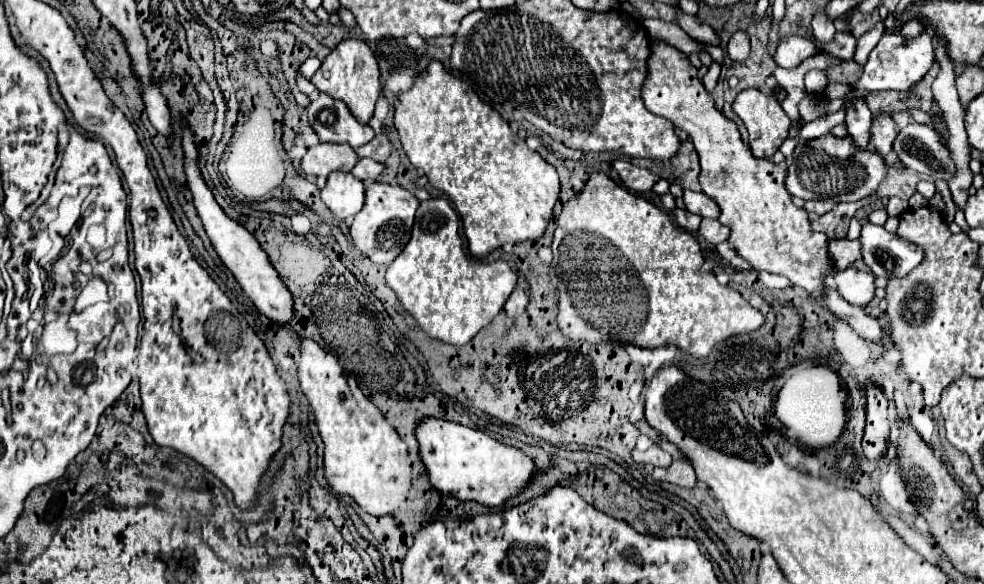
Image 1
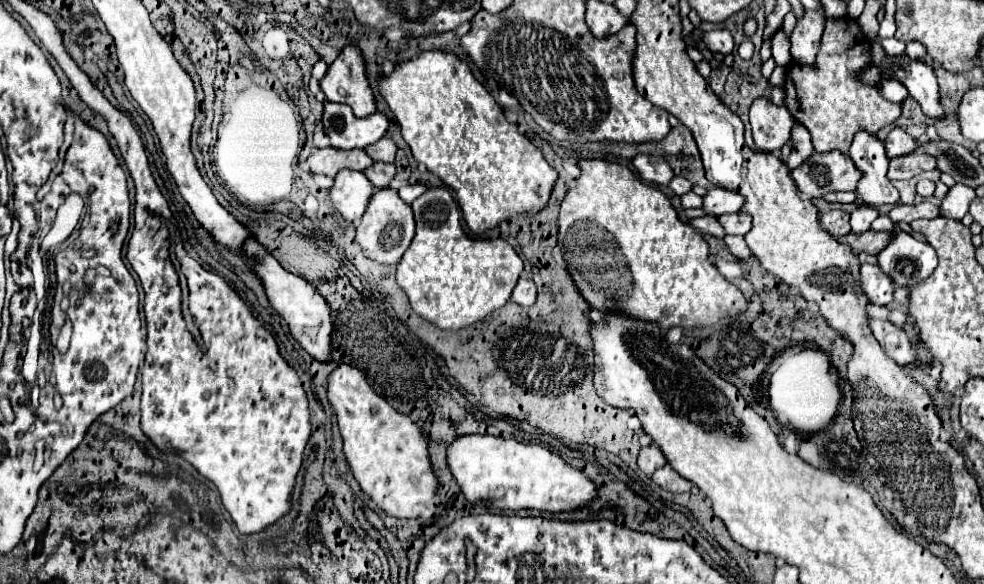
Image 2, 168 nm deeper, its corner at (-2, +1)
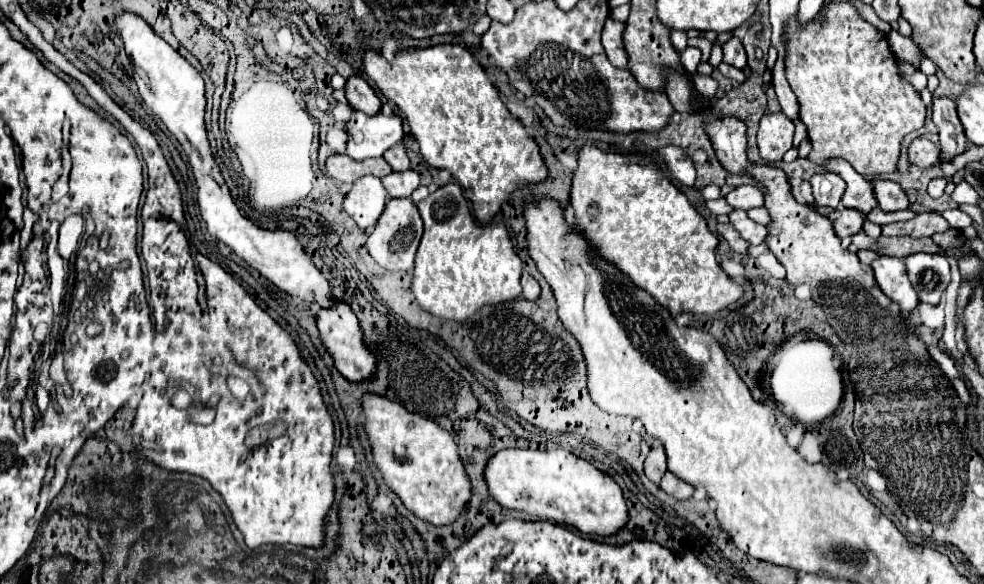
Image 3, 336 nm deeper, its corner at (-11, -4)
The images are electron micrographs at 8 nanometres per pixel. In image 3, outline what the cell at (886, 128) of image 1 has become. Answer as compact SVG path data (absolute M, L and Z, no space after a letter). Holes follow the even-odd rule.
M914 138L908 146L908 160L920 168L928 168L940 162L938 146L926 138Z

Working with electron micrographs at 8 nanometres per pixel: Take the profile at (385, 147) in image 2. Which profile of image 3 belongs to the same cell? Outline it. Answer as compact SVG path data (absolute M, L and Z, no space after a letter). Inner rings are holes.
M402 144L392 146L392 150L386 150L384 160L392 166L392 170L408 170L410 168L410 160L406 156L406 150Z

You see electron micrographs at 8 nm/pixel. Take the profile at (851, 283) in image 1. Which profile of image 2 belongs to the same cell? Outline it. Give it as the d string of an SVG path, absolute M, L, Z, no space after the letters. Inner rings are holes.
M861 265L861 283L863 283L863 293L871 299L873 305L889 305L893 301L893 279L883 273L879 265Z

